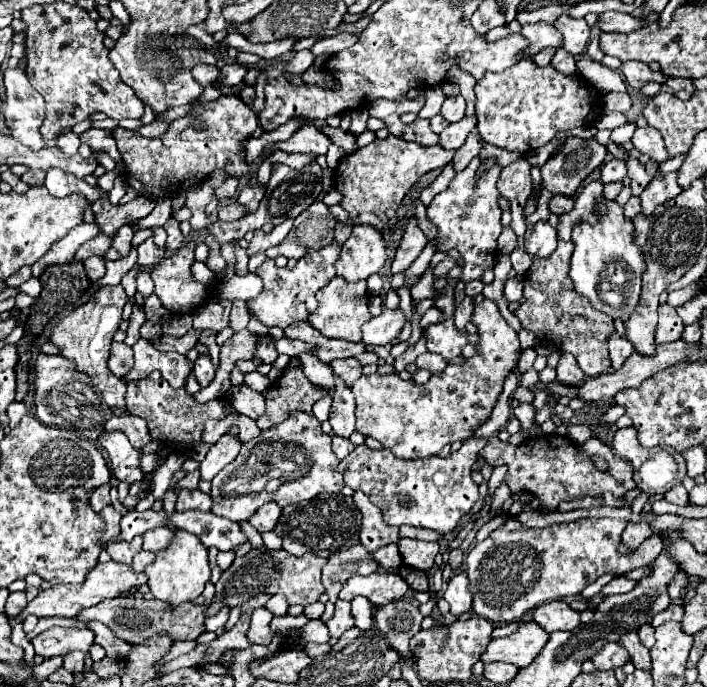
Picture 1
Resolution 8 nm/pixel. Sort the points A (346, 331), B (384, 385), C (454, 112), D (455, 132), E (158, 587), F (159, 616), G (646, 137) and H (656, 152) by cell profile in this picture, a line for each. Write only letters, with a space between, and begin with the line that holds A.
A
B
C
D
E
F
G H

